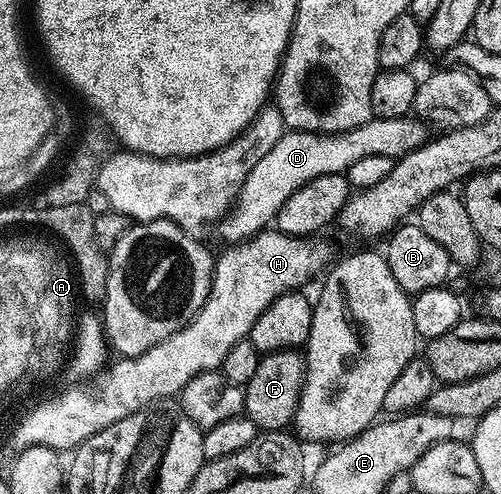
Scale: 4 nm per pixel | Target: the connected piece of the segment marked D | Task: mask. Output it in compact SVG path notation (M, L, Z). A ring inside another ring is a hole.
M410 115L399 119L374 117L372 121L342 133L288 130L279 143L275 143L275 147L271 147L255 167L251 167L251 175L247 175L231 212L220 222L222 239L225 243L248 241L257 233L268 230L277 220L279 207L283 207L299 187L311 183L311 179L319 179L319 175L348 174L351 163L366 155L387 155L394 159L406 157L425 144L425 129L426 122Z

